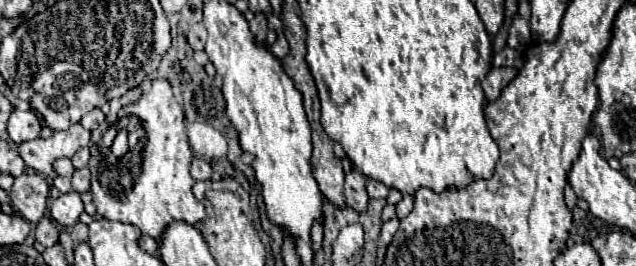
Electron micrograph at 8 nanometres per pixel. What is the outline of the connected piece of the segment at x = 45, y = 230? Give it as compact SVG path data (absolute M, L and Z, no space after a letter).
M42 217L42 221L36 227L36 241L40 241L44 247L52 247L58 243L58 229L54 221Z

